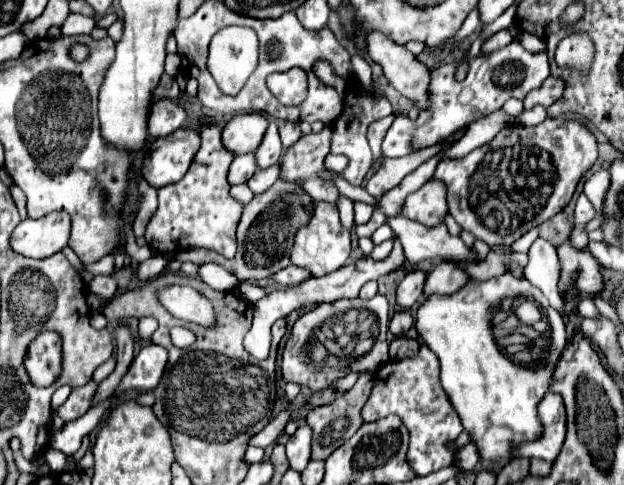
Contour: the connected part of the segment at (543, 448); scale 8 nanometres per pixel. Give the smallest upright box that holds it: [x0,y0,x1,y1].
[511,394,565,462]

